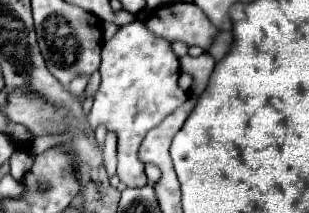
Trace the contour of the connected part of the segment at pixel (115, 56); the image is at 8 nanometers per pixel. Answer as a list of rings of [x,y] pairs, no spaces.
[[[133,21],[123,25],[113,39],[103,43],[99,71],[101,87],[87,117],[89,125],[95,129],[99,123],[105,123],[109,131],[117,133],[117,175],[127,187],[143,187],[147,185],[147,177],[143,163],[137,157],[139,145],[147,131],[157,127],[187,99],[187,93],[177,85],[179,59],[173,53],[169,41],[165,41],[163,37],[153,37],[143,21]]]

